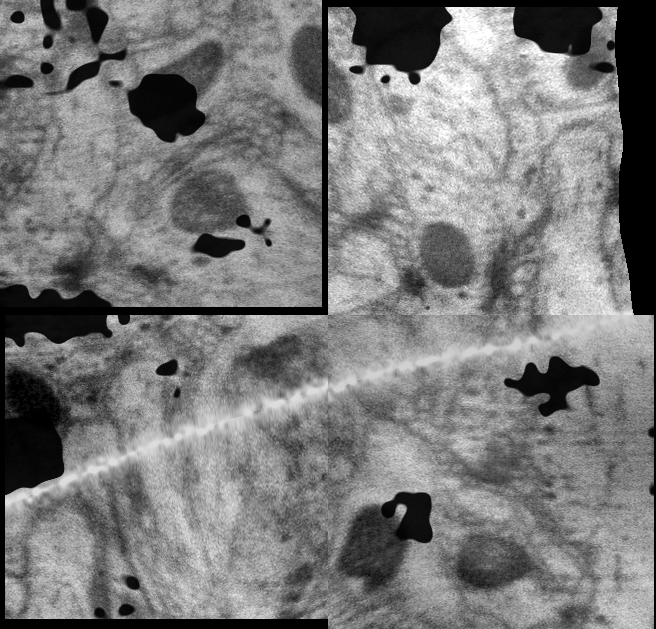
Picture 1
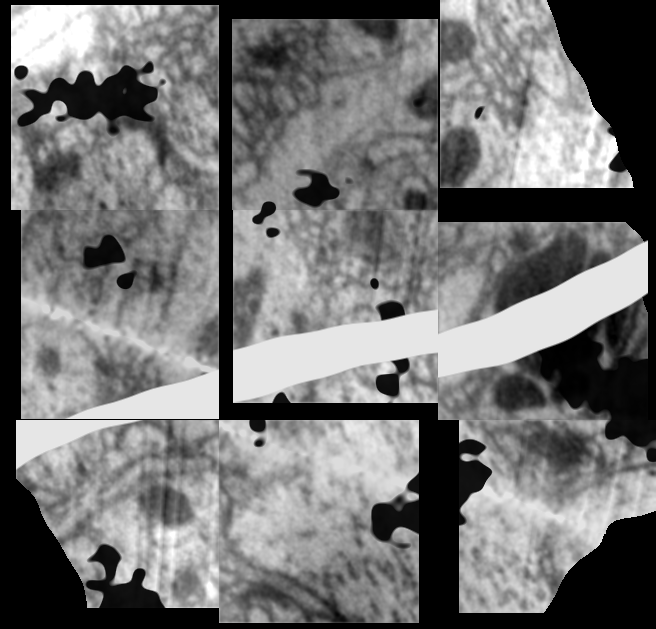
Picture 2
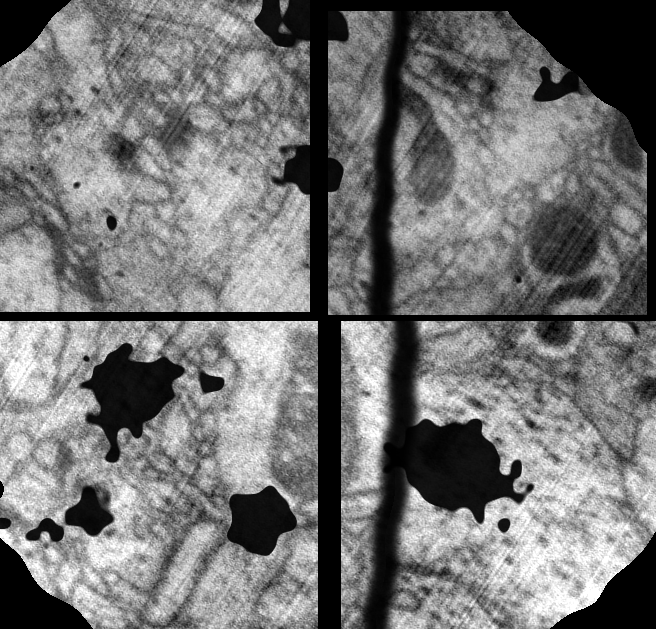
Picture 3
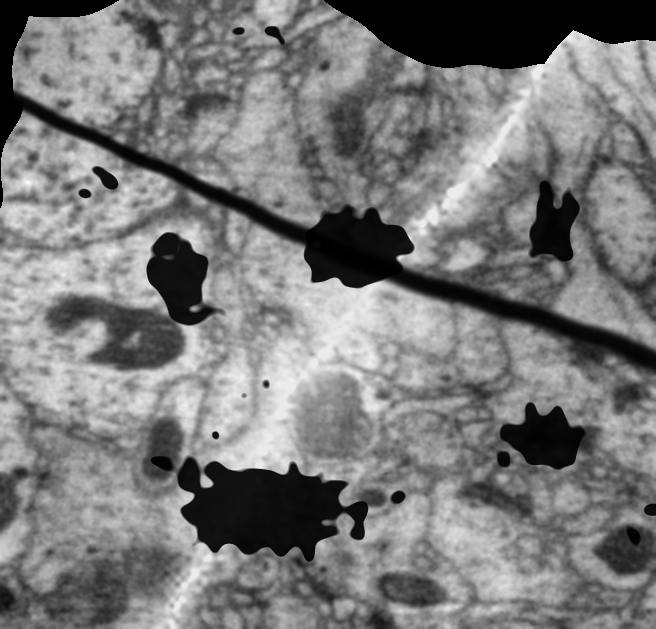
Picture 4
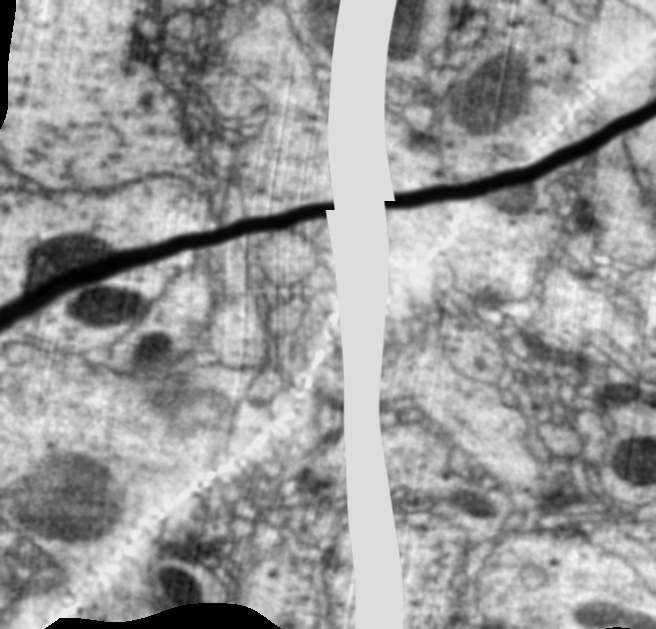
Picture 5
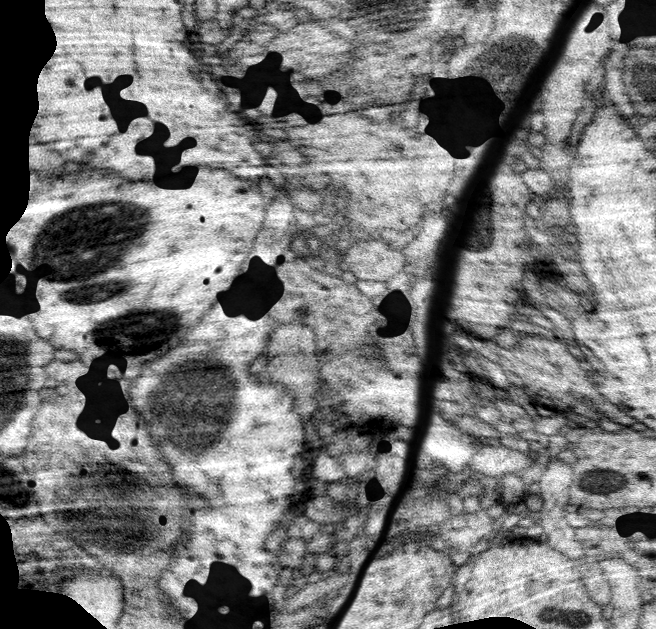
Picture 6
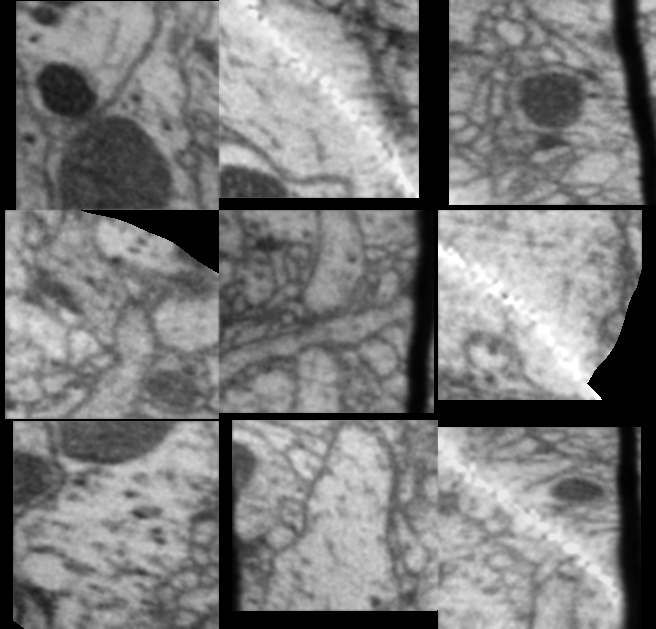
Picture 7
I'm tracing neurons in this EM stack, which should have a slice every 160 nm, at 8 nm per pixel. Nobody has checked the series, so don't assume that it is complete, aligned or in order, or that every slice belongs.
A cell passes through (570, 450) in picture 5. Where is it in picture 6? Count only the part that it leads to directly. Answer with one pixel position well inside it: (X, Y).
(495, 462)

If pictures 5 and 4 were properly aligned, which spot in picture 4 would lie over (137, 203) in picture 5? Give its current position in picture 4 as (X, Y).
(134, 255)

